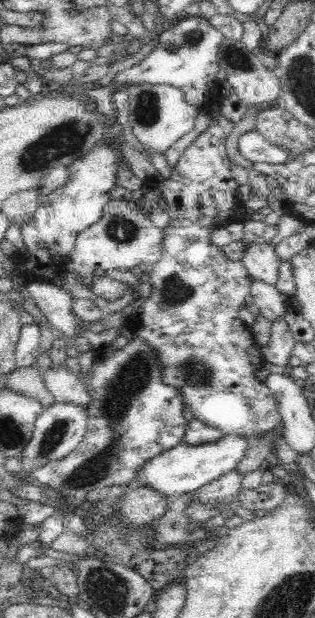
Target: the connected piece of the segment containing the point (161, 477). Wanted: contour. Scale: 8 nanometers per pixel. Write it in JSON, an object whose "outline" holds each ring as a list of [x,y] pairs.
{"outline":[[[224,434],[215,443],[187,445],[179,442],[169,451],[164,451],[146,461],[145,465],[139,469],[136,479],[131,482],[131,485],[136,487],[144,485],[149,489],[154,489],[162,493],[171,502],[176,499],[175,497],[181,497],[185,493],[197,491],[197,489],[207,485],[210,481],[236,469],[237,464],[246,454],[250,441],[251,437]]]}

